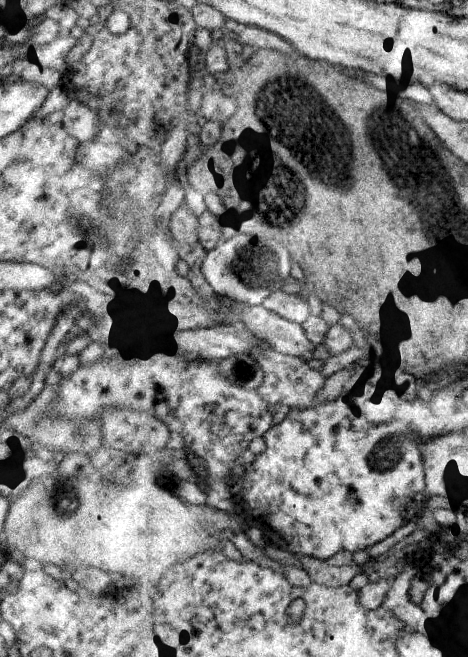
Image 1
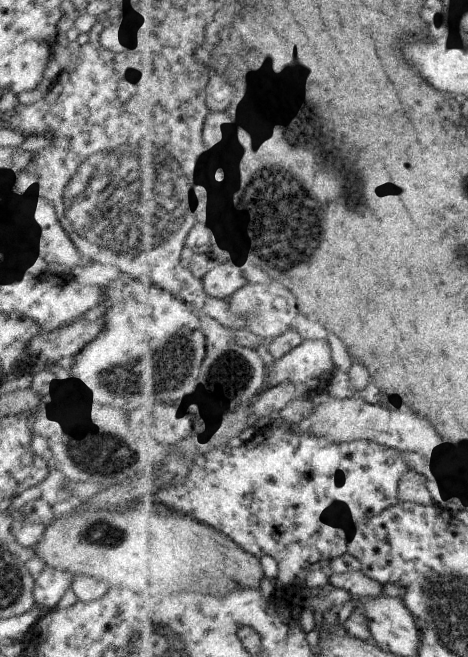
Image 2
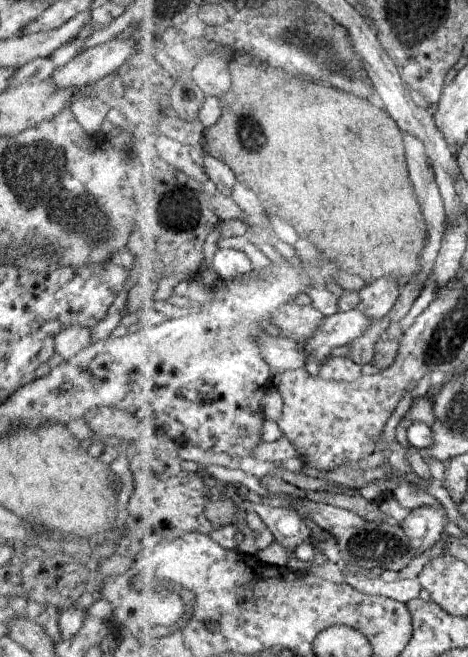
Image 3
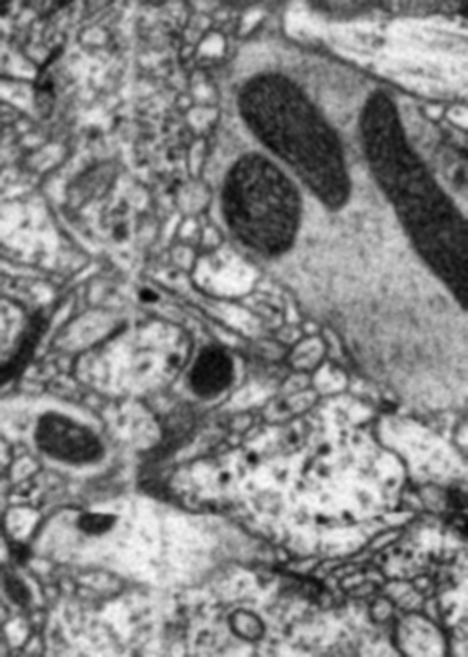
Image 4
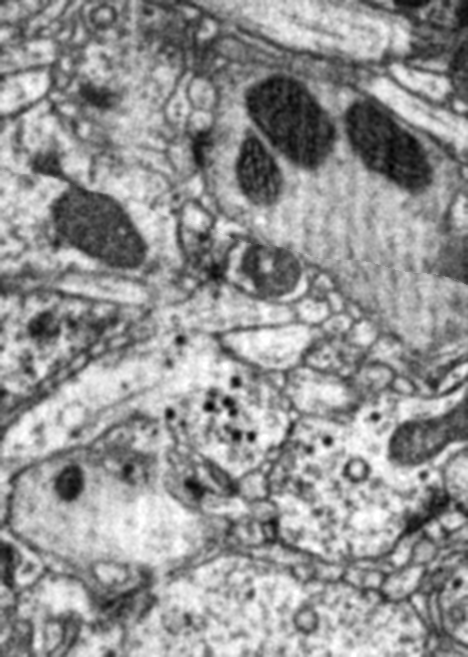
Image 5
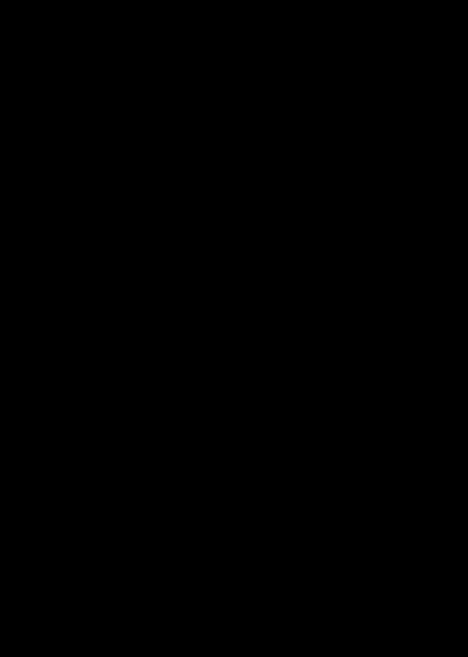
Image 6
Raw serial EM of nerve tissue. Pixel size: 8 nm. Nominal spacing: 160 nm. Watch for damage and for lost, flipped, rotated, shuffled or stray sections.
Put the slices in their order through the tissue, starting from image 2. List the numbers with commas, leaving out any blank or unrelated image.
2, 4, 1, 5, 3

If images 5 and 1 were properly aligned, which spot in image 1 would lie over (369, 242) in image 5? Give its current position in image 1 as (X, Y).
(383, 245)

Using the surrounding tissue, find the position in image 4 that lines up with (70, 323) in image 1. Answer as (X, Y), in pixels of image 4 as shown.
(55, 323)

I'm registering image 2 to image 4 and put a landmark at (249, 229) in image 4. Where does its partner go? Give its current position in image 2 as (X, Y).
(264, 229)

